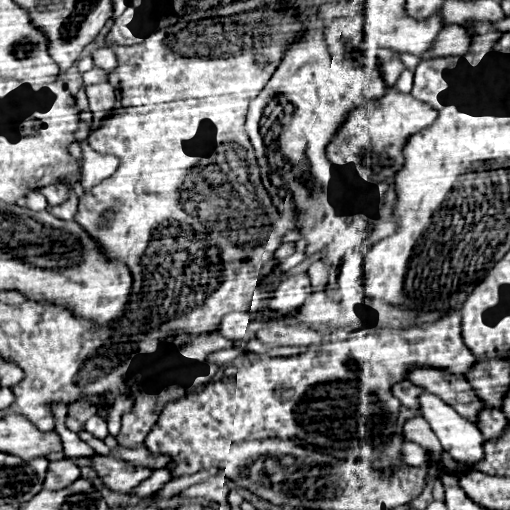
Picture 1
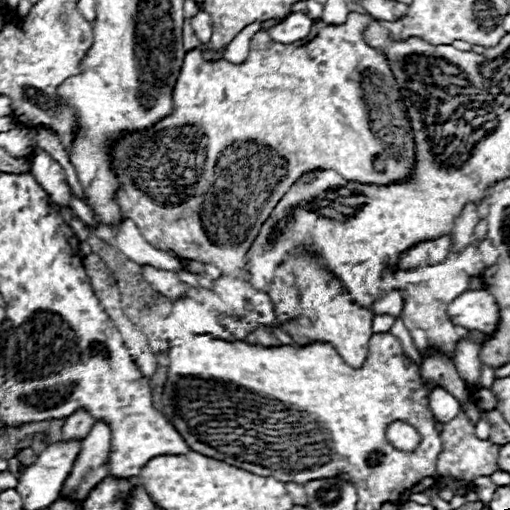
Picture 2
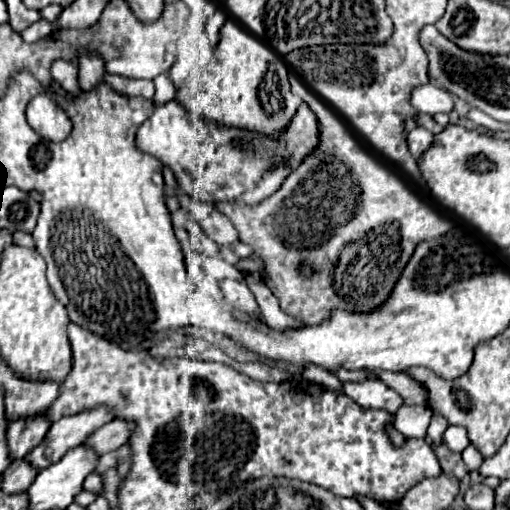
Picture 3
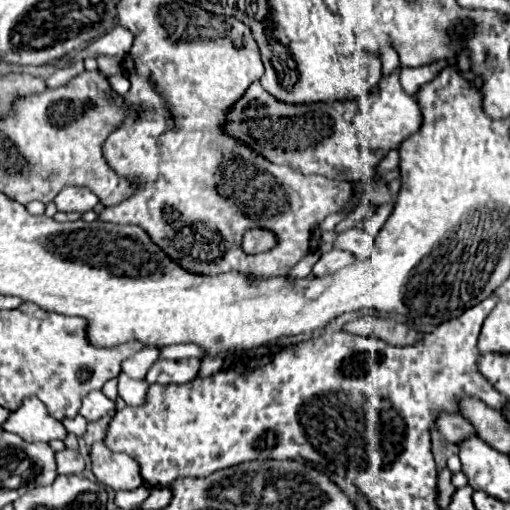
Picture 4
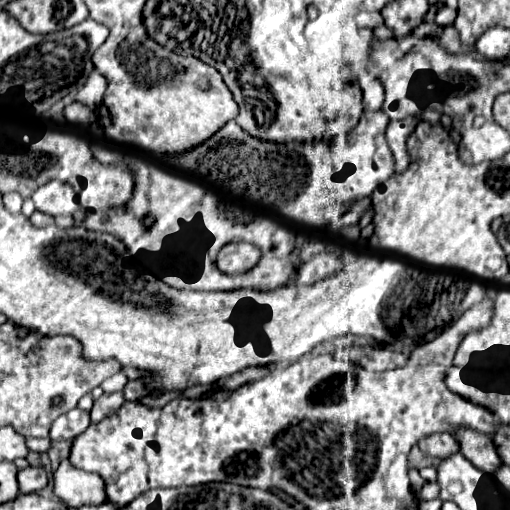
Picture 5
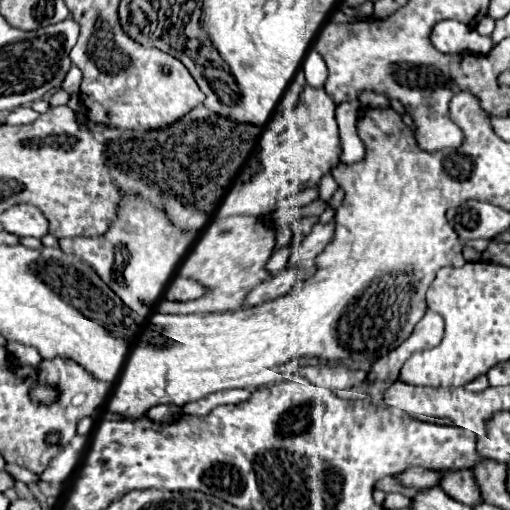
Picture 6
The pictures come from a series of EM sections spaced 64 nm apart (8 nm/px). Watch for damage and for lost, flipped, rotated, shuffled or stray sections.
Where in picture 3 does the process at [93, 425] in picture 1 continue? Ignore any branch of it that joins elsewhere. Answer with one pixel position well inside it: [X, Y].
[437, 426]

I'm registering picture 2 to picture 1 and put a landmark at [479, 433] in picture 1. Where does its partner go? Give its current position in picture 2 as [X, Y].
[57, 493]

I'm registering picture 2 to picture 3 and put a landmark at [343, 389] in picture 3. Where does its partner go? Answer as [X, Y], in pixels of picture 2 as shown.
[59, 198]

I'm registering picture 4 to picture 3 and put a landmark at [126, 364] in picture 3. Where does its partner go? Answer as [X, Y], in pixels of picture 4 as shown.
[428, 344]

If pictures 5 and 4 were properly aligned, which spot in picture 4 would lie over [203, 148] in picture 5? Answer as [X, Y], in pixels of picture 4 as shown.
[232, 99]

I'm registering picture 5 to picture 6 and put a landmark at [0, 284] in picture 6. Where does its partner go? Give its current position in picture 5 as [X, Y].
[28, 271]

